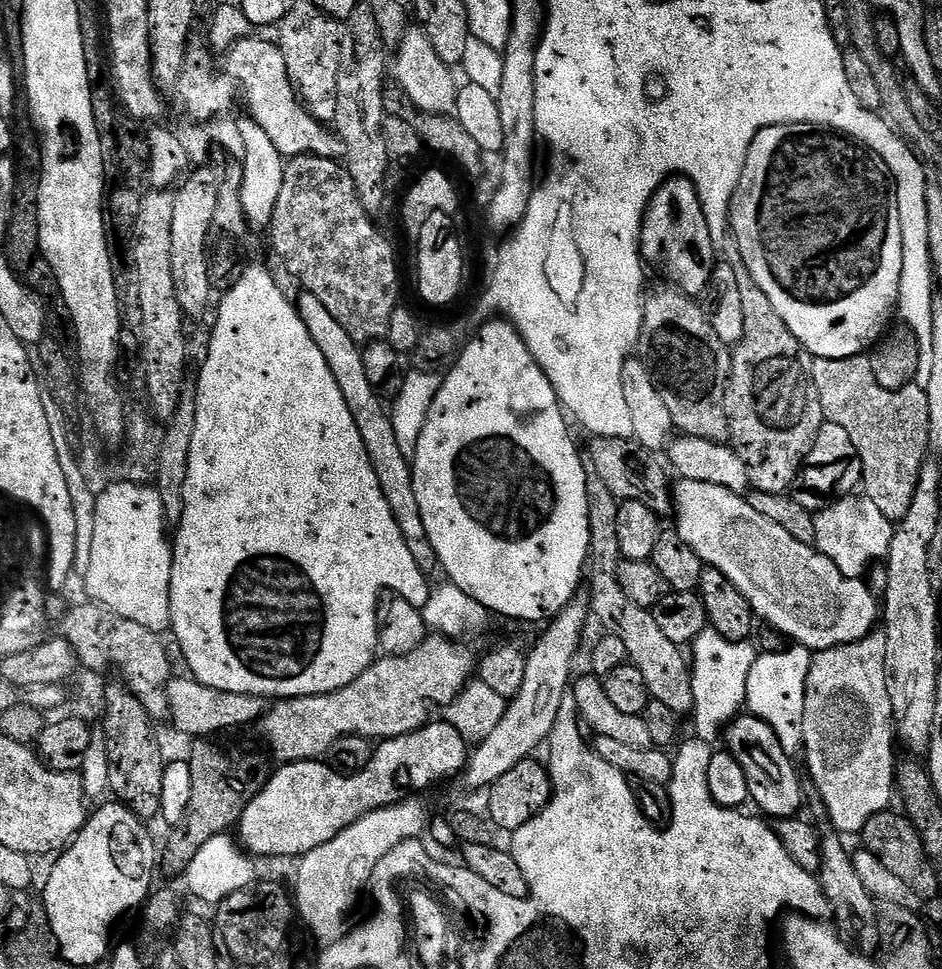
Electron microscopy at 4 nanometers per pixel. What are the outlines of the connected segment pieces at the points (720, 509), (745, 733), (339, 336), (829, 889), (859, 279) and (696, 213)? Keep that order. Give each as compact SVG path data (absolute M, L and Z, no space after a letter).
M680 480L677 485L674 488L675 531L694 546L698 558L707 567L722 570L722 574L746 594L761 621L783 632L789 641L817 653L839 644L858 642L877 627L878 600L872 597L873 589L863 579L844 577L830 558L824 557L811 543L786 534L786 530L782 530L778 522L770 522L766 514L758 514L741 493L712 486L710 482Z
M741 714L727 725L722 736L727 751L738 761L746 774L748 795L751 803L761 808L759 811L765 817L792 818L804 804L804 788L800 785L800 776L796 773L793 757L783 750L778 735L758 717L751 714Z
M301 291L299 295L300 300L295 301L296 310L300 313L310 338L314 338L318 350L322 350L322 358L326 358L326 366L330 366L338 382L338 390L342 390L342 398L346 398L346 406L350 406L350 414L354 414L354 422L358 422L362 442L366 442L366 454L370 454L374 474L378 474L382 494L386 494L386 502L390 502L390 510L402 530L402 538L406 538L410 546L410 554L414 554L415 566L424 574L437 571L438 561L434 554L434 546L430 546L430 538L422 522L422 510L418 510L418 494L414 494L412 465L398 446L398 434L394 434L392 417L385 401L376 388L370 386L370 378L366 378L361 345L353 336L346 334L346 330L334 318L334 314L326 310L321 299L305 291Z
M825 835L820 841L820 871L818 873L820 889L824 891L824 897L828 899L831 915L833 917L836 915L835 919L845 929L848 927L852 931L851 939L865 953L875 953L880 947L880 931L876 913L877 901L873 900L871 894L866 890L866 886L862 886L862 878L858 878L858 870L854 870L852 852L849 849L844 849L844 844L840 841L843 839L839 835L831 835Z
M789 122L763 128L748 147L746 166L738 182L738 190L732 199L730 232L740 251L739 259L744 260L743 271L748 271L747 279L770 298L774 310L782 317L782 322L790 326L790 334L813 358L846 359L867 353L889 331L888 323L897 315L900 303L900 283L902 282L902 222L898 214L896 181L886 162L876 153L855 140L825 130L811 122Z
M683 174L665 180L644 211L644 221L640 227L641 257L651 267L653 264L667 283L675 284L690 297L700 298L707 293L712 272L716 269L716 252L718 245L710 238L710 226L692 181Z

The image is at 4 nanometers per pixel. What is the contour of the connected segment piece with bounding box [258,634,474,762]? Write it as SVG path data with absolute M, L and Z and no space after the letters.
M441 634L429 635L414 650L410 650L410 654L384 654L373 660L367 670L358 674L358 678L354 678L350 686L342 686L342 690L277 699L265 712L264 719L259 721L258 728L264 731L264 740L268 743L269 750L280 762L320 760L327 757L328 751L340 736L366 736L373 742L383 742L410 734L433 719L432 711L435 708L440 710L455 702L456 696L473 679L474 656L472 660L471 650L460 644L462 643Z

